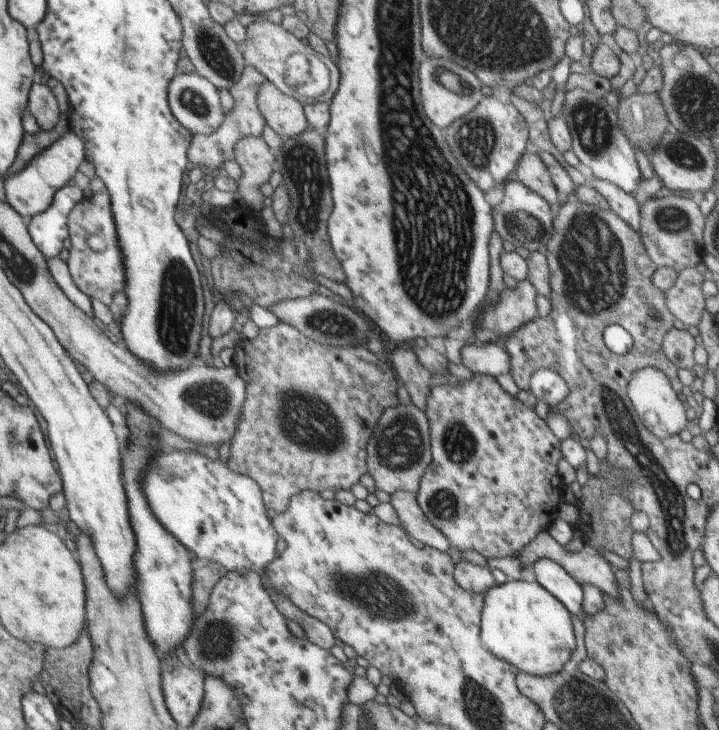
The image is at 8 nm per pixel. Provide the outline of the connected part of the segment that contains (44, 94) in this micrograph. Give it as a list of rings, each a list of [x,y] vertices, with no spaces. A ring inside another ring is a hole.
[[[37,79],[31,92],[29,112],[34,116],[38,126],[43,130],[57,128],[62,120],[59,100],[47,84]]]

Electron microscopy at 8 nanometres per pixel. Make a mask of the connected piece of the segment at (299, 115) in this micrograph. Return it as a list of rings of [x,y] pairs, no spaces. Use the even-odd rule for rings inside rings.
[[[268,81],[263,82],[259,86],[257,104],[259,113],[262,114],[262,117],[266,118],[267,126],[275,134],[279,135],[281,139],[297,136],[297,134],[301,134],[301,132],[305,132],[309,128],[301,104],[297,100],[282,94]]]

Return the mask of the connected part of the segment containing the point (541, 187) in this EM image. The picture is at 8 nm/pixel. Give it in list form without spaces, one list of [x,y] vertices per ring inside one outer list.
[[[531,149],[528,153],[523,154],[523,158],[519,160],[518,168],[515,168],[515,176],[520,184],[542,196],[547,204],[557,202],[557,192],[555,192],[555,185],[551,184],[549,169],[542,160],[539,160],[536,151]]]

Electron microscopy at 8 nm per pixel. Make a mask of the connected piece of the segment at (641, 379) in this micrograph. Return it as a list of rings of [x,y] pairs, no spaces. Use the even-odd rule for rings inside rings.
[[[643,368],[636,371],[629,384],[627,384],[627,398],[637,417],[641,420],[643,427],[655,438],[659,440],[667,439],[678,435],[685,429],[686,418],[682,402],[677,398],[677,394],[671,389],[665,374],[657,368]]]

